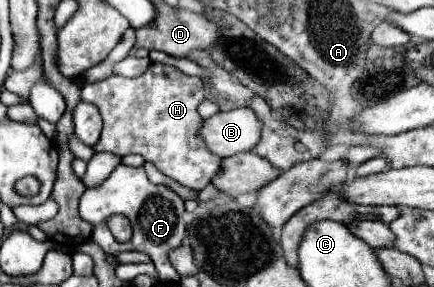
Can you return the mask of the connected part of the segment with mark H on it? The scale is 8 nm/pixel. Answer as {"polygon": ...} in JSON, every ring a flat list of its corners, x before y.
{"polygon":[[150,63,150,69,134,79,110,75,98,83,88,83,82,87,82,101,98,105,100,111,110,111,94,151,110,151,118,157,138,153,164,175,200,191,216,177,222,165,222,157,210,153,198,133,204,121,198,115,198,105,204,97,206,87,200,77,184,75,164,63]]}

